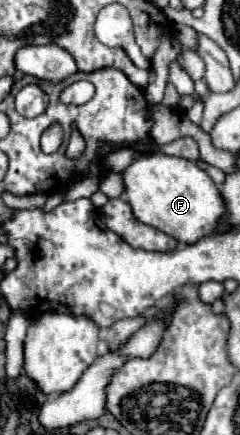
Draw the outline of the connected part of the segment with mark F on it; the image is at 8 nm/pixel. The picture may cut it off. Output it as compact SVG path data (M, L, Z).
M162 152L138 158L124 170L124 182L124 196L130 202L134 216L178 242L196 242L196 238L212 234L216 222L220 222L220 214L224 214L224 198L220 198L218 186L196 162L184 158Z

